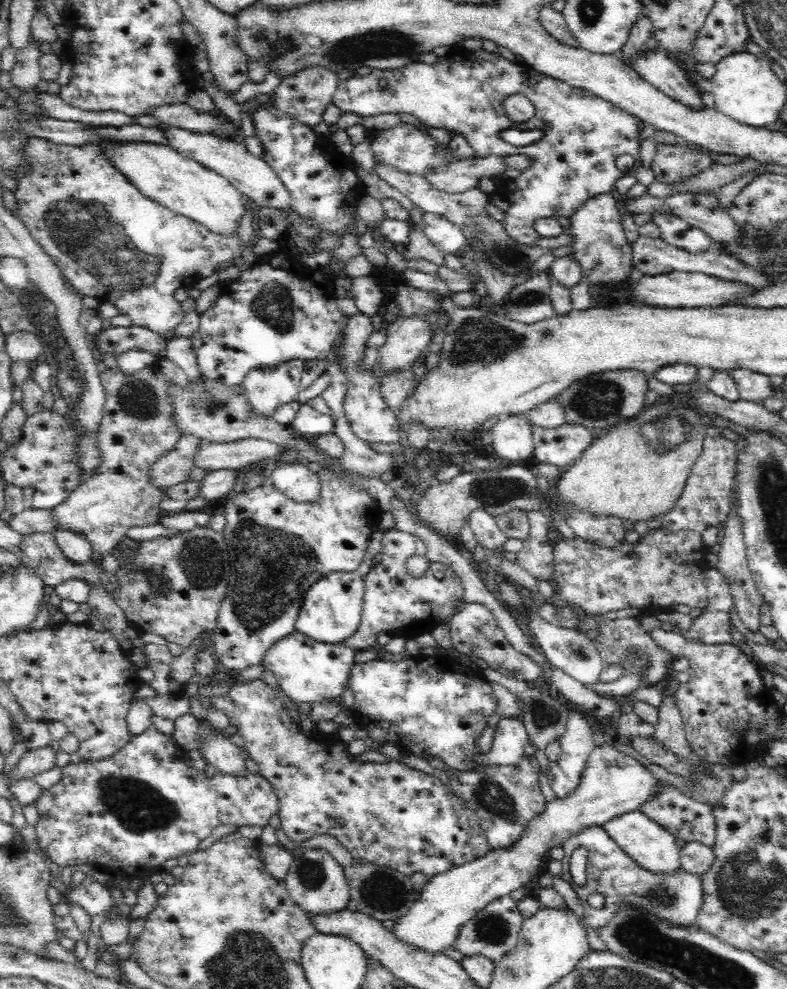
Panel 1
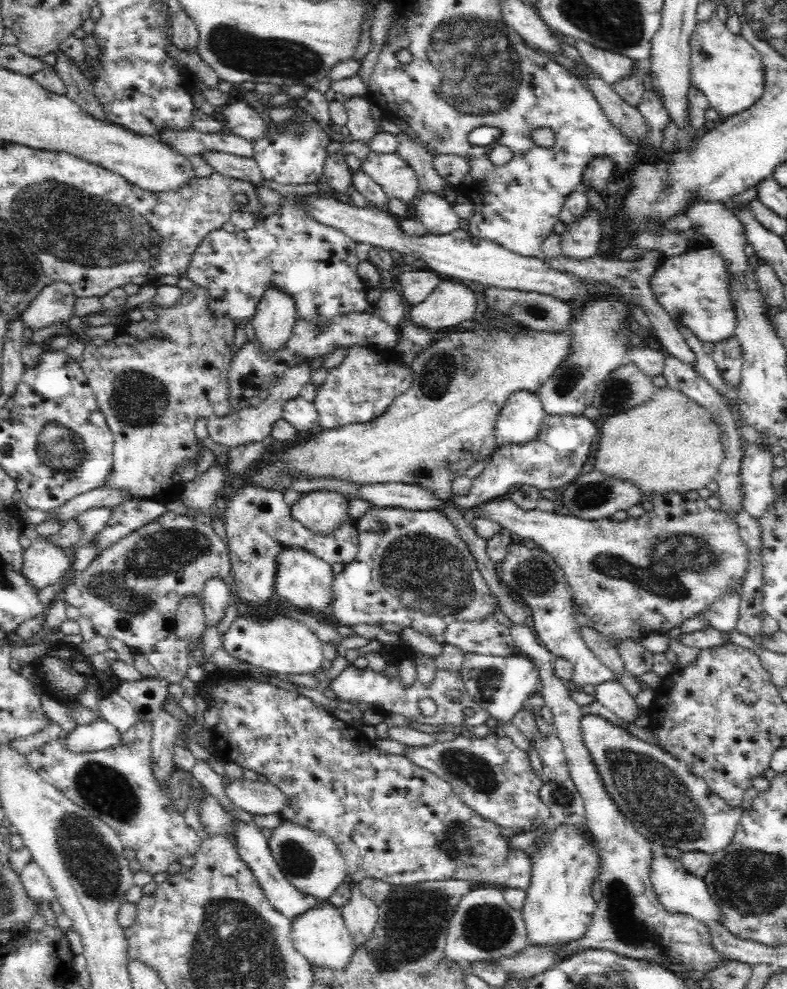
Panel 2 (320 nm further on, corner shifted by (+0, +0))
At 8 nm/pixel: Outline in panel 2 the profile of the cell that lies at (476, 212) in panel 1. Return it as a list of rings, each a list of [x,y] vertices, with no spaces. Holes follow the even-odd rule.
[[[364,97],[346,98],[343,103],[349,111],[346,126],[350,130],[352,140],[370,149],[371,141],[379,134],[376,130],[376,122],[372,118],[374,114],[370,108],[371,104]]]

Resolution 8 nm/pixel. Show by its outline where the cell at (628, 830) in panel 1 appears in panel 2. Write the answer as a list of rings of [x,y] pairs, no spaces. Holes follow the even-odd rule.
[[[654,846],[649,869],[653,889],[666,910],[670,913],[690,914],[694,919],[698,919],[698,921],[702,921],[708,926],[717,922],[719,917],[717,910],[719,908],[714,904],[713,897],[710,896],[704,879],[698,875],[690,874],[690,871],[684,868],[681,859],[670,858],[670,856],[664,854],[662,848]]]

